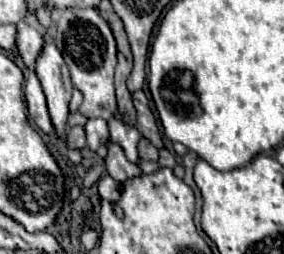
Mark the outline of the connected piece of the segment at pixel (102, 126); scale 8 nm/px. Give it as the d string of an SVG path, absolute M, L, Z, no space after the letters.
M89 119L85 125L85 133L87 133L87 147L91 151L97 151L99 145L109 141L109 127L107 121L103 119Z

